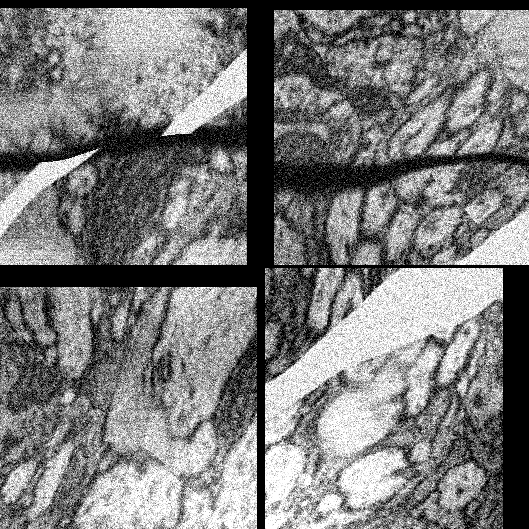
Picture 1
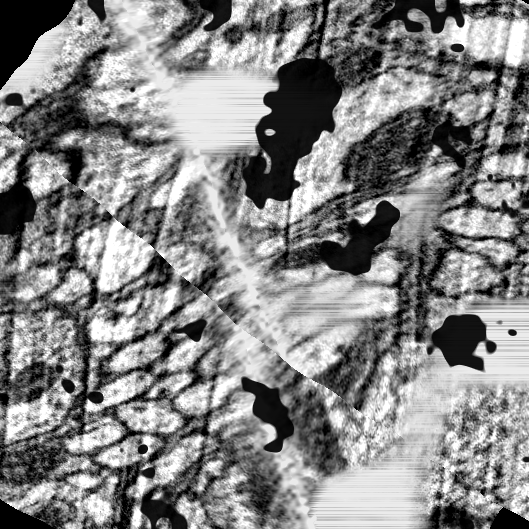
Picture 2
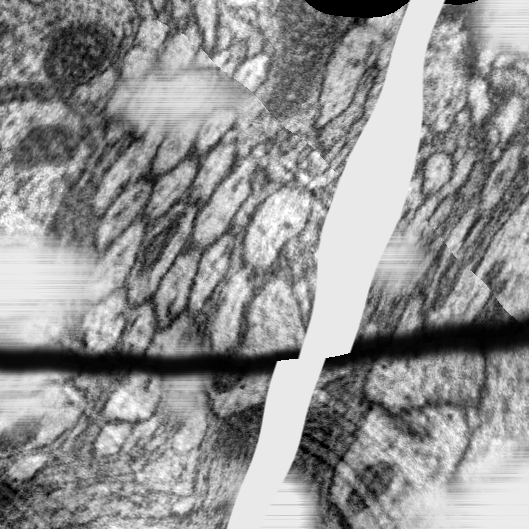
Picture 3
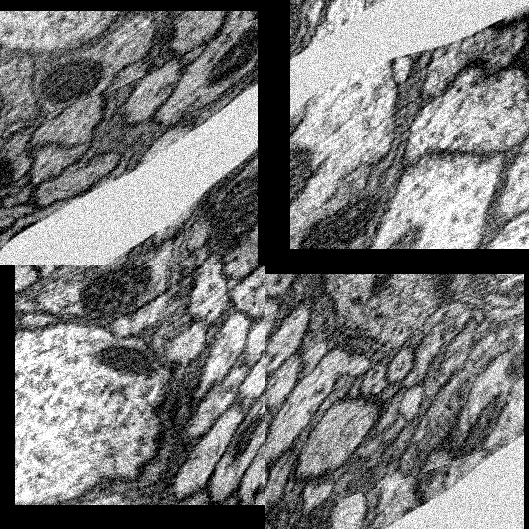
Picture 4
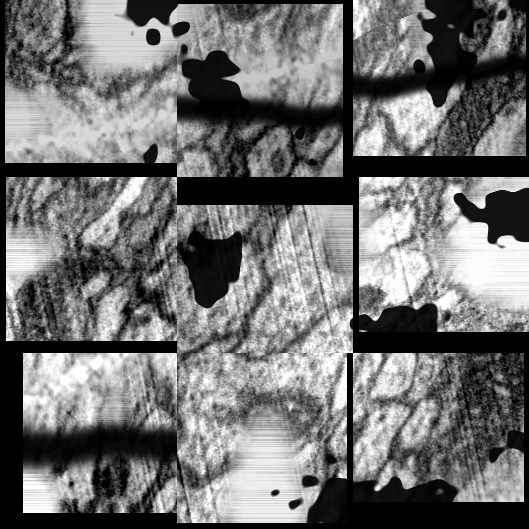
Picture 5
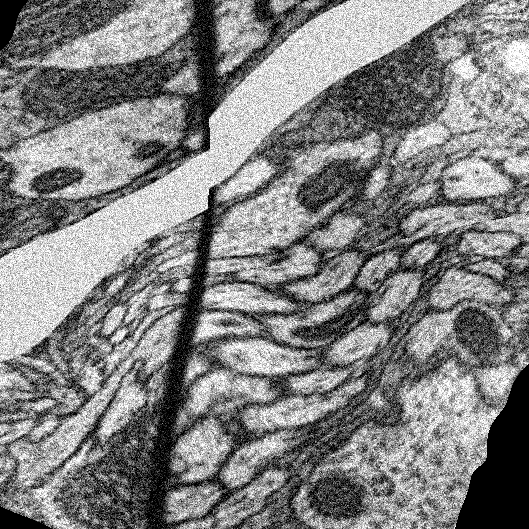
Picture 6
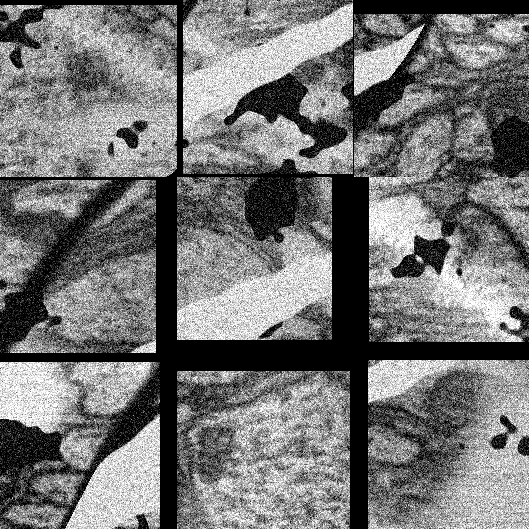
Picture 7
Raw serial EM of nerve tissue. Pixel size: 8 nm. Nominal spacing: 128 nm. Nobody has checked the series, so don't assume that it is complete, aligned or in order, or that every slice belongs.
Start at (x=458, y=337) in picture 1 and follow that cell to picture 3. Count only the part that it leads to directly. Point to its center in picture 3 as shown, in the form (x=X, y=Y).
(x=215, y=260)

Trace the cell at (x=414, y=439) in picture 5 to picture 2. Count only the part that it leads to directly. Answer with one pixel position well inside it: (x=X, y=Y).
(x=103, y=432)

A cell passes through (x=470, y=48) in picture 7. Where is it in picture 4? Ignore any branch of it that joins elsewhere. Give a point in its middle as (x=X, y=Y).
(x=230, y=343)

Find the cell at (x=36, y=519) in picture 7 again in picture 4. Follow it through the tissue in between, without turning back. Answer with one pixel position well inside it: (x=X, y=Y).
(x=286, y=341)

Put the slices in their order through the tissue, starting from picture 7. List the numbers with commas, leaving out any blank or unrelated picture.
7, 2, 4, 3, 6, 5, 1

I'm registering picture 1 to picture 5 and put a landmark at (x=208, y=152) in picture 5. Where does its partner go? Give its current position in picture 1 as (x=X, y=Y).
(x=295, y=313)

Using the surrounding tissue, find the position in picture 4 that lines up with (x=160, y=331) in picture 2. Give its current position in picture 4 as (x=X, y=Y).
(x=290, y=386)

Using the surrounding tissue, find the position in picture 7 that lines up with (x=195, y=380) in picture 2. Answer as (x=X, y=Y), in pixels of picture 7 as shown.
(x=500, y=37)

